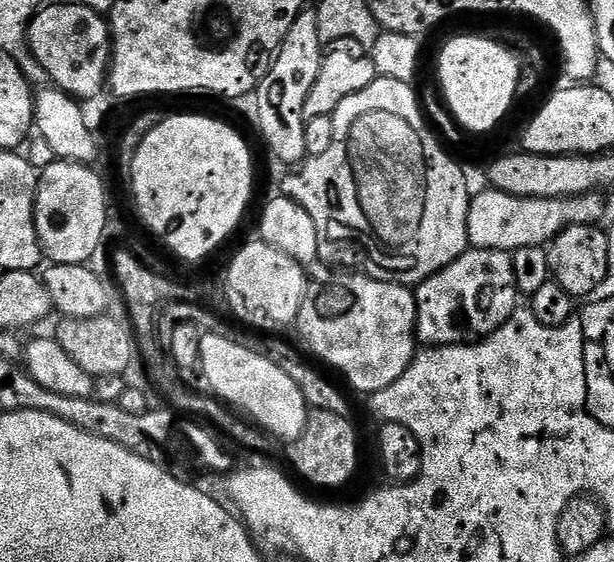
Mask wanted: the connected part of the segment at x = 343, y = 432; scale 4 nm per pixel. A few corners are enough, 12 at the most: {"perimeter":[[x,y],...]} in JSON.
{"perimeter":[[312,410],[291,463],[319,487],[343,487],[359,467],[346,415]]}

